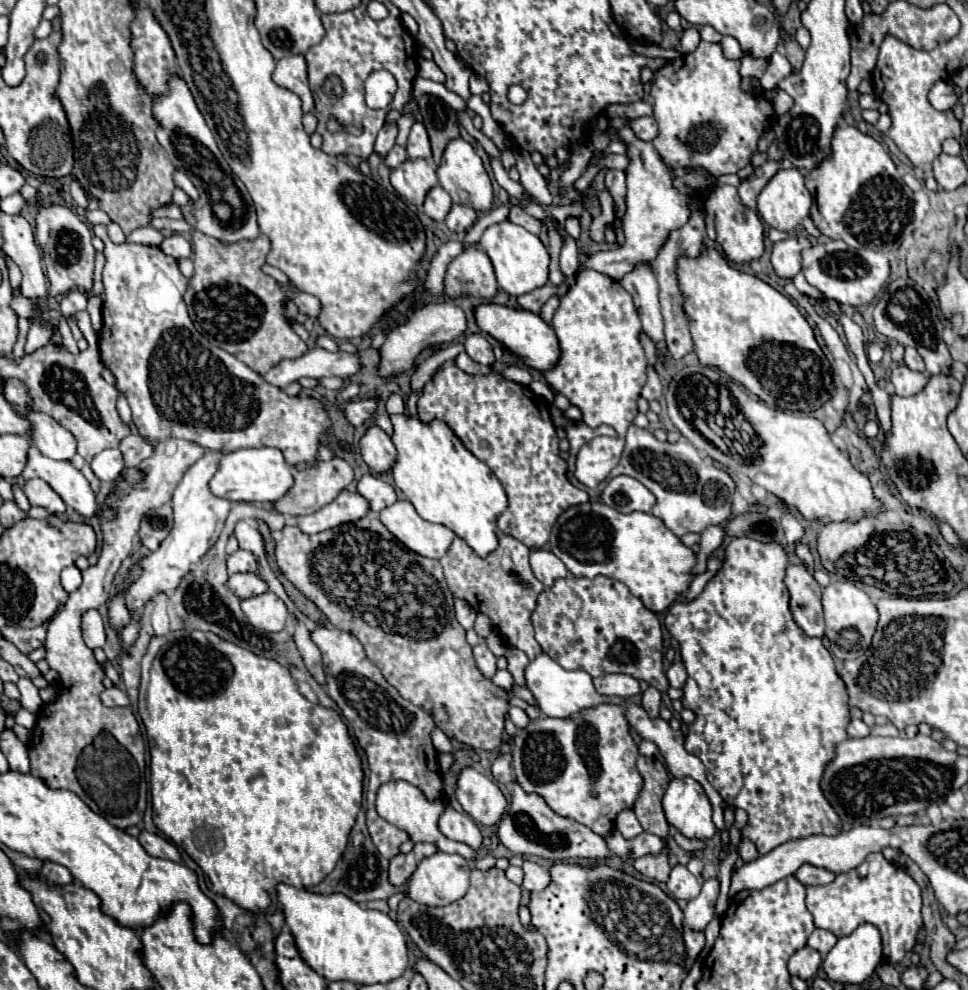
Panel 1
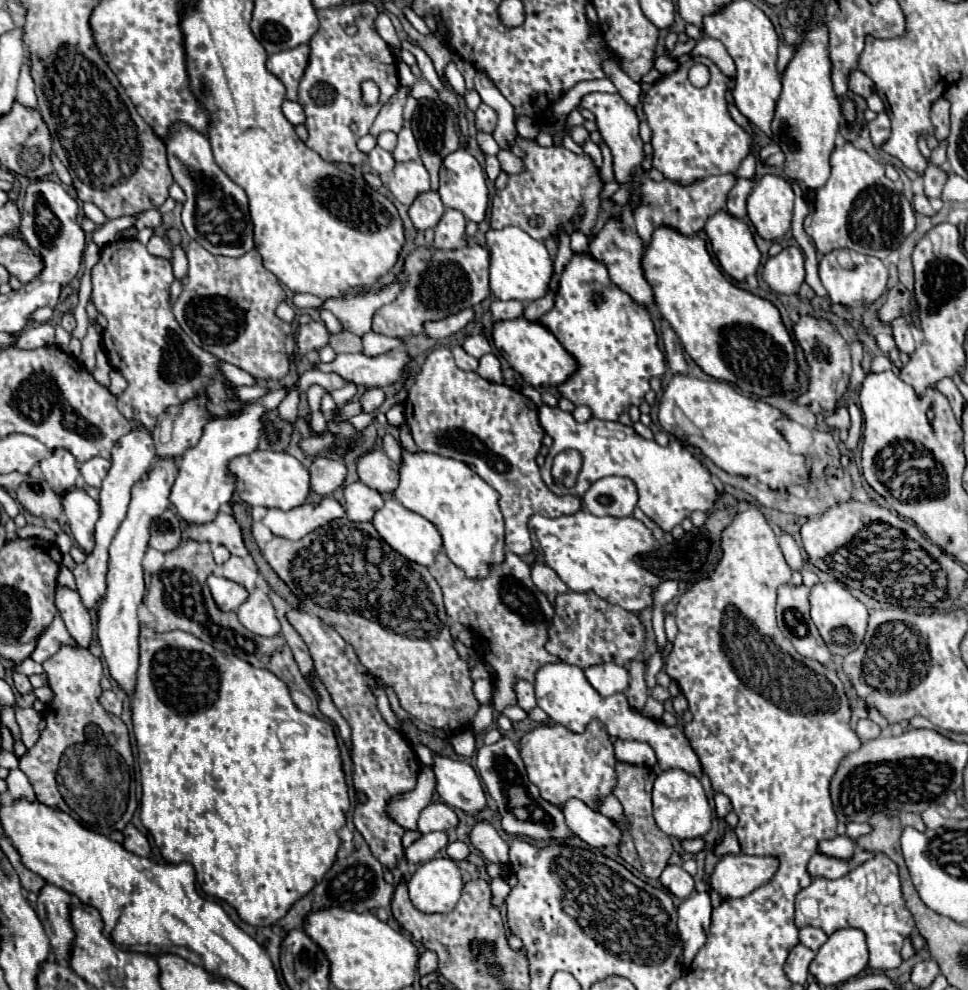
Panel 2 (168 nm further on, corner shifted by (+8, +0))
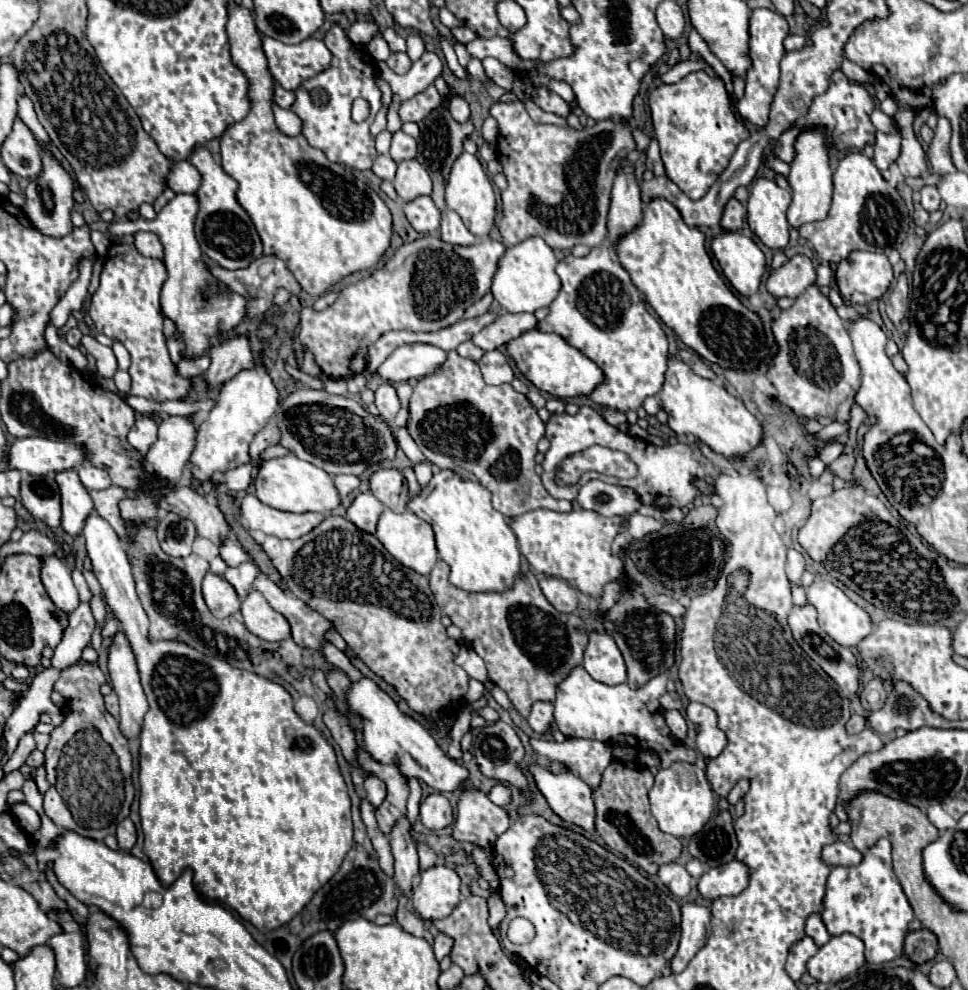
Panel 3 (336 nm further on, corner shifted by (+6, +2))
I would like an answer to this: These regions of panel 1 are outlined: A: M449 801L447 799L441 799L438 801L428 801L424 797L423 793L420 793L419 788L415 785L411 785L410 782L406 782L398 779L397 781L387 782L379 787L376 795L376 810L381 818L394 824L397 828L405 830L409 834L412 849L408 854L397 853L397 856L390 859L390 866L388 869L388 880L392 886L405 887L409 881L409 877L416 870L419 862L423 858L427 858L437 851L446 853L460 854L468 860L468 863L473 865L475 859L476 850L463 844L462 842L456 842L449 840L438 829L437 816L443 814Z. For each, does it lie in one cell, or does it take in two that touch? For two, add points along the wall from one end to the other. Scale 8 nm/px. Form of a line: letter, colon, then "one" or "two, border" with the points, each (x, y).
A: two, border (413, 844), (425, 841), (431, 843), (438, 850)

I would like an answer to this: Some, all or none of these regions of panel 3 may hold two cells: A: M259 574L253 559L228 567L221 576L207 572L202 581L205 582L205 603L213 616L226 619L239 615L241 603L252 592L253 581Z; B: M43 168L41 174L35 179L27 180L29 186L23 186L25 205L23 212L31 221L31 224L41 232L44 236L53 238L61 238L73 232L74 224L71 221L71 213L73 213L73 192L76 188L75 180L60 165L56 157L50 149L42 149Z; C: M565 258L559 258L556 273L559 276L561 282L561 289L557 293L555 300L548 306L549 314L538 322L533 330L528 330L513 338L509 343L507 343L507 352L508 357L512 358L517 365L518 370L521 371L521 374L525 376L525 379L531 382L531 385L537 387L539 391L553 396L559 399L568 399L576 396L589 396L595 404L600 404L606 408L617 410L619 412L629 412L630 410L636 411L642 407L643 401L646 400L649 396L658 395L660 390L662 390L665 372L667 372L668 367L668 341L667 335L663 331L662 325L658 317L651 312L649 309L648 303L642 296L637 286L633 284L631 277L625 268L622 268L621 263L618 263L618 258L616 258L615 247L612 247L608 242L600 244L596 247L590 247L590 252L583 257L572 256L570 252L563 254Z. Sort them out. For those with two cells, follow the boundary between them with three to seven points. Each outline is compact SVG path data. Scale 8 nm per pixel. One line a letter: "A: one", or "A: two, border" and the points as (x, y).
A: two, border (222, 575), (233, 588), (241, 601)
B: one
C: two, border (536, 327), (560, 335), (600, 369), (603, 378), (588, 395)

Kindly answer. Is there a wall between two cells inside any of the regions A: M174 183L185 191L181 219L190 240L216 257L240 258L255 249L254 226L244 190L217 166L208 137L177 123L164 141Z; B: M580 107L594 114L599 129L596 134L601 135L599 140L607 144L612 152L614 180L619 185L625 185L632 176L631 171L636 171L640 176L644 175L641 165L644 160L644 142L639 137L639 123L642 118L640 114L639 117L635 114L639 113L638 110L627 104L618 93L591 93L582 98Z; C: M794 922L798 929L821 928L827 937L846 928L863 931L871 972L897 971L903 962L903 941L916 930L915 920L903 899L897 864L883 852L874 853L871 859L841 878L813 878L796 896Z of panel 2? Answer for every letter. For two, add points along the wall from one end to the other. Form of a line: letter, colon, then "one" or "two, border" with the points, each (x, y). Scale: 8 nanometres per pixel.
A: one
B: one
C: one

